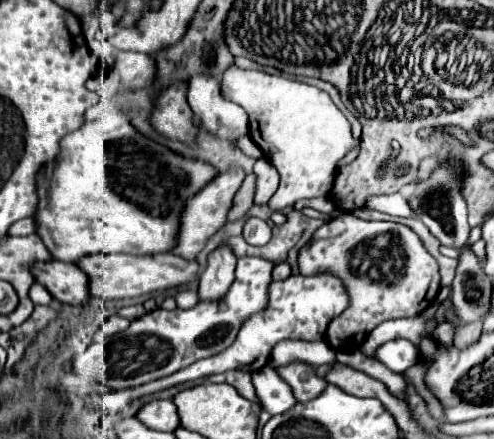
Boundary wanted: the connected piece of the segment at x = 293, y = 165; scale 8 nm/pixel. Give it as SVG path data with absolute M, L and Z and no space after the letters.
M231 67L223 75L221 93L227 101L241 105L249 113L253 141L281 175L279 189L269 199L273 211L293 207L301 199L329 195L337 163L355 149L359 141L351 133L351 123L325 91L301 81Z

